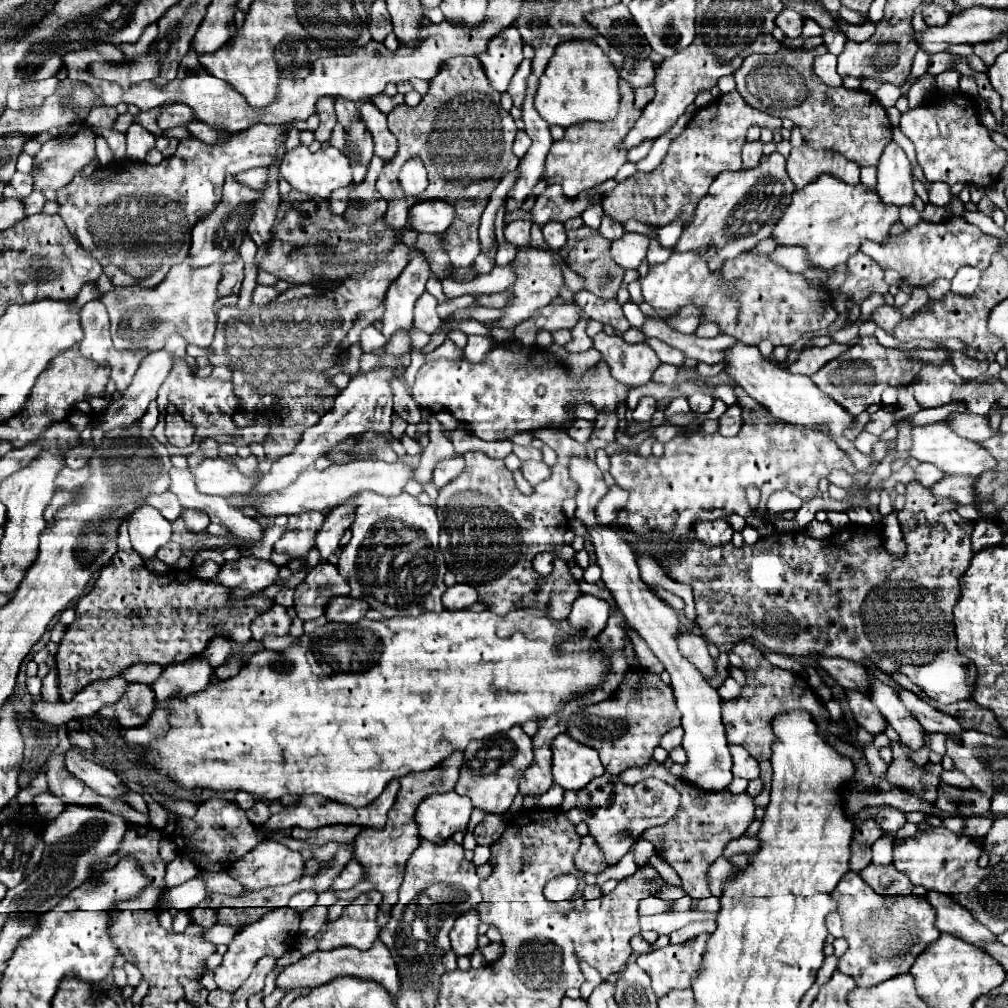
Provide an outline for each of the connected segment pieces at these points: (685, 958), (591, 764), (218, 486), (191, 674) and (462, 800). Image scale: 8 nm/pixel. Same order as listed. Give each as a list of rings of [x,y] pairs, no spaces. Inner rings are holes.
[[[701,934],[687,944],[669,944],[667,948],[653,950],[637,958],[639,968],[649,974],[657,998],[675,988],[691,988],[691,978],[701,968],[707,938],[707,934]]]
[[[559,734],[553,744],[553,778],[563,790],[581,790],[605,772],[597,750],[577,744],[567,734]]]
[[[205,458],[199,466],[191,468],[197,490],[201,494],[211,494],[211,496],[231,496],[233,492],[249,492],[258,480],[251,480],[243,476],[231,462],[223,458]]]
[[[199,658],[165,666],[161,676],[151,684],[155,692],[155,702],[165,702],[171,698],[183,700],[185,694],[205,690],[211,680],[211,672],[213,668]]]
[[[445,792],[429,796],[429,800],[423,800],[419,804],[415,812],[415,824],[421,838],[433,844],[443,844],[455,832],[467,830],[471,812],[473,804],[469,804],[467,796],[457,796],[457,792]]]

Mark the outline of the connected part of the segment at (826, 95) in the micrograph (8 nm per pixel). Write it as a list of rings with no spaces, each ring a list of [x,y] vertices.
[[[783,48],[779,54],[751,54],[733,76],[737,92],[749,106],[777,118],[793,120],[795,126],[799,126],[803,140],[815,150],[835,150],[863,168],[877,166],[883,148],[891,140],[887,112],[881,110],[873,94],[819,84],[811,70],[811,60],[799,60],[799,50]]]

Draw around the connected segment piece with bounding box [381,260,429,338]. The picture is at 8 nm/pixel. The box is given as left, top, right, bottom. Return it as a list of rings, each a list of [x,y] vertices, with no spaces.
[[[411,260],[403,274],[389,286],[385,298],[385,314],[381,318],[381,332],[385,338],[391,338],[399,330],[413,328],[413,306],[425,290],[429,278],[429,268],[417,260]]]

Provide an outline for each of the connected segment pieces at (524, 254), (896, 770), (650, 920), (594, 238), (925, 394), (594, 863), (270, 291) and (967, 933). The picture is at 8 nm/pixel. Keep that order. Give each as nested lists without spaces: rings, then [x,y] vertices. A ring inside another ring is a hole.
[[[523,246],[517,248],[517,256],[513,260],[513,272],[515,272],[515,282],[509,288],[509,292],[513,294],[513,300],[509,306],[503,308],[503,316],[499,320],[487,322],[487,328],[507,328],[513,330],[519,322],[527,320],[529,316],[533,316],[533,312],[537,312],[539,308],[551,304],[557,298],[557,290],[563,286],[563,274],[559,264],[551,258],[549,252],[541,252],[535,250],[531,246]]]
[[[891,744],[891,750],[893,750],[893,762],[885,776],[887,782],[893,784],[895,788],[901,788],[901,790],[929,802],[929,804],[935,804],[939,780],[935,776],[927,774],[925,768],[915,766],[907,758],[909,748],[905,744]]]
[[[684,911],[684,912],[667,912],[667,914],[659,914],[659,916],[639,916],[639,924],[641,930],[655,930],[657,934],[671,934],[679,928],[683,928],[685,924],[693,921],[716,920],[718,912],[700,912],[700,911]]]
[[[583,226],[583,228],[579,228],[579,230],[571,230],[571,232],[567,232],[567,234],[569,234],[569,240],[567,240],[567,244],[559,250],[559,254],[561,254],[561,258],[565,260],[565,264],[567,264],[575,274],[579,274],[579,276],[585,280],[585,290],[589,290],[589,292],[593,292],[595,296],[601,296],[601,298],[605,298],[605,300],[617,298],[617,292],[619,292],[621,284],[623,284],[623,274],[625,274],[625,270],[623,270],[623,268],[617,268],[617,264],[613,264],[613,260],[609,260],[609,240],[605,240],[597,230],[593,230],[593,228],[589,228],[589,226]],[[603,274],[611,274],[611,276],[613,276],[609,288],[605,288],[605,290],[601,290],[601,286],[599,286],[599,278],[601,278]]]
[[[951,360],[943,364],[923,364],[919,374],[913,378],[915,398],[921,408],[935,408],[955,402],[955,392],[965,380],[955,372]]]
[[[583,836],[581,838],[581,846],[579,846],[573,862],[575,862],[579,872],[599,874],[607,868],[605,860],[601,856],[601,848],[597,848],[597,842],[593,840],[593,836]]]
[[[257,286],[255,288],[255,292],[253,292],[253,304],[259,304],[259,306],[263,306],[263,304],[269,304],[271,300],[275,300],[279,294],[275,292],[275,288],[273,286]]]
[[[929,890],[925,898],[937,910],[937,928],[941,932],[953,934],[975,946],[981,946],[981,942],[993,942],[993,934],[983,924],[979,924],[969,914],[969,910],[957,904],[951,896]]]

